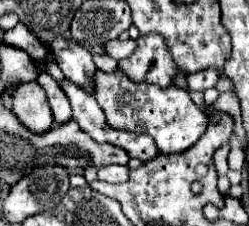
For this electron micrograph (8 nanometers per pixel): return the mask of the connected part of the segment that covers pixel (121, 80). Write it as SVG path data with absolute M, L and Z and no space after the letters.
M115 70L111 74L97 72L97 102L103 108L109 126L123 128L123 130L129 130L129 132L137 132L137 134L149 134L163 154L181 154L181 152L185 152L187 148L191 148L205 134L205 130L209 126L207 114L193 104L187 90L181 90L177 86L171 86L169 90L157 90L157 86L135 84L135 82L129 82L129 78L125 78L119 70Z

